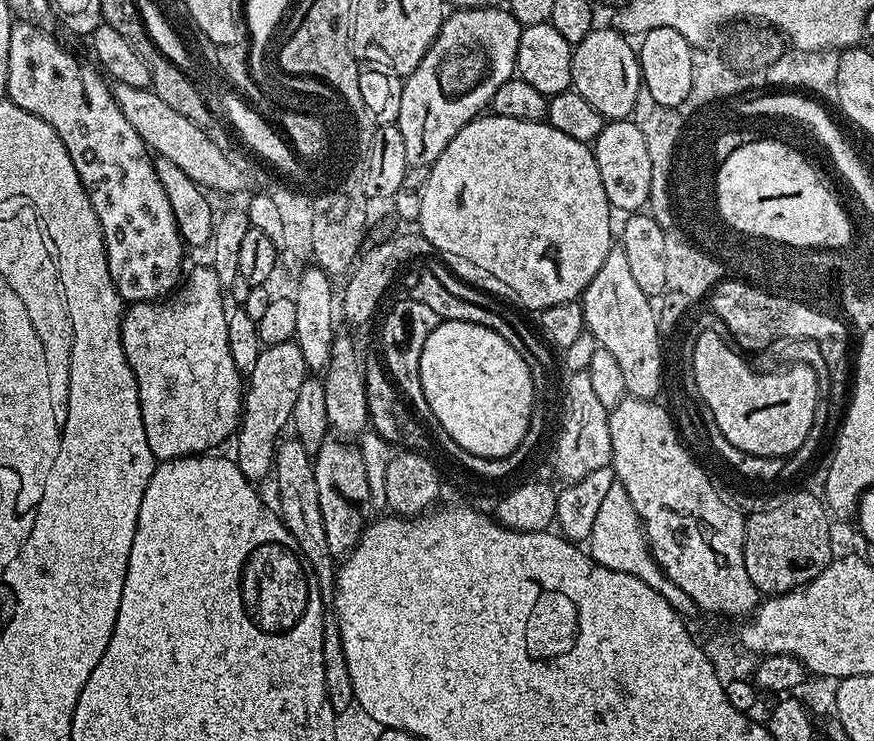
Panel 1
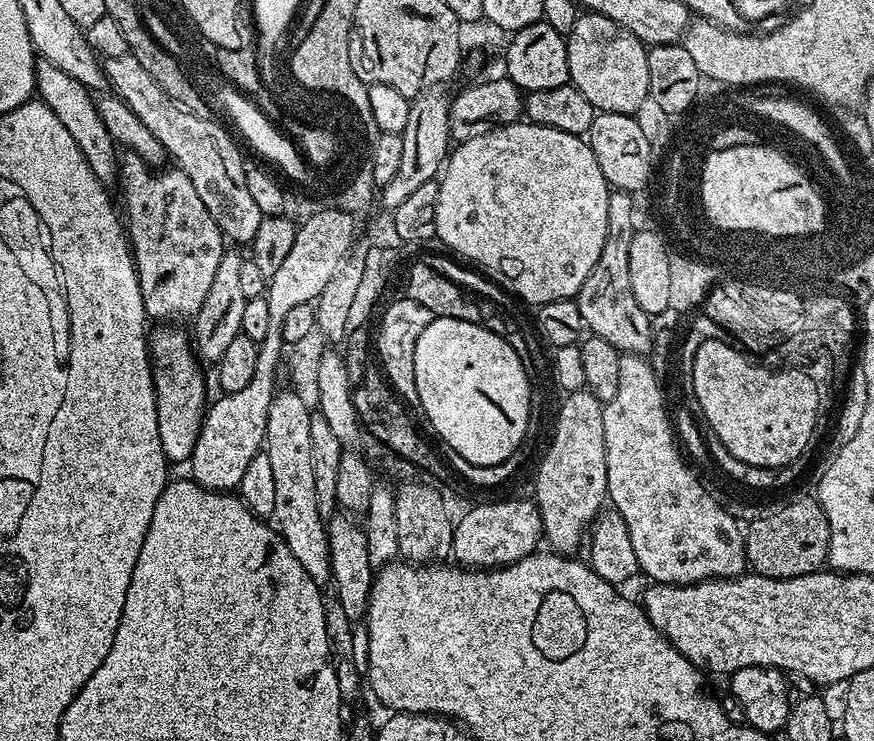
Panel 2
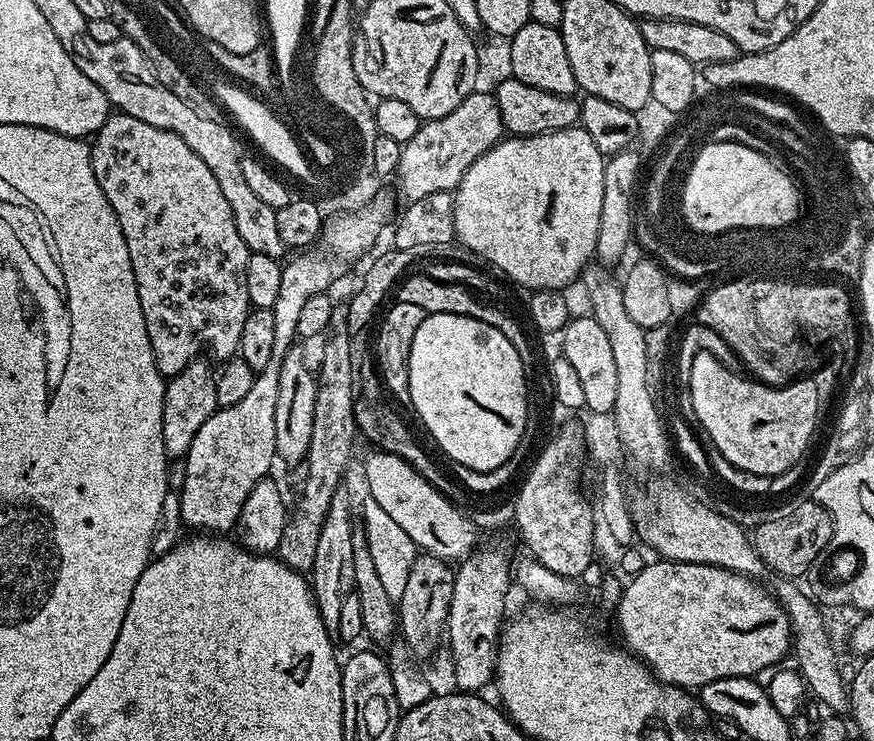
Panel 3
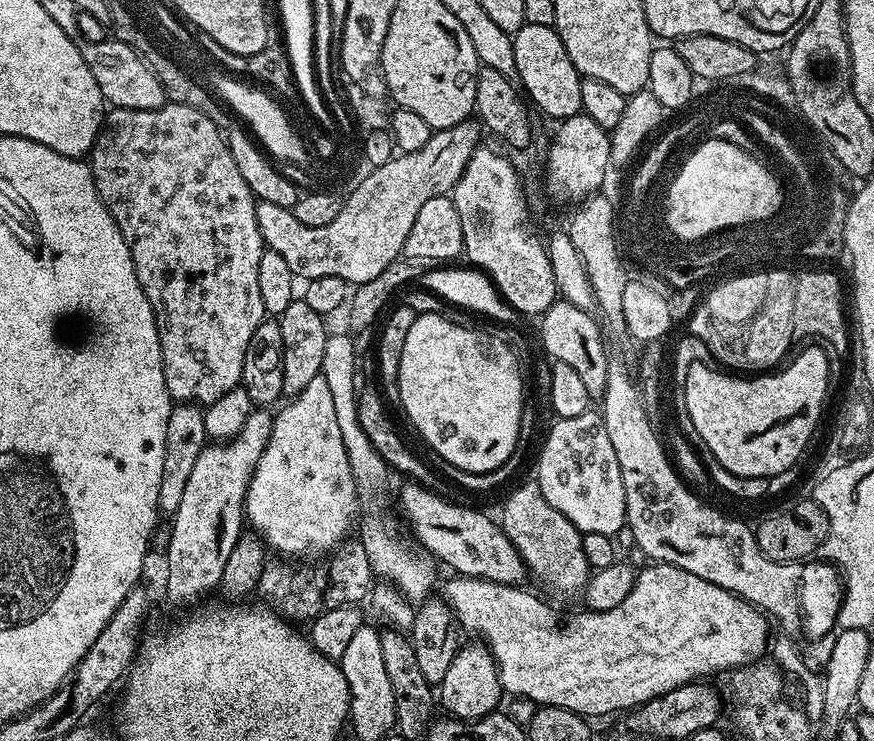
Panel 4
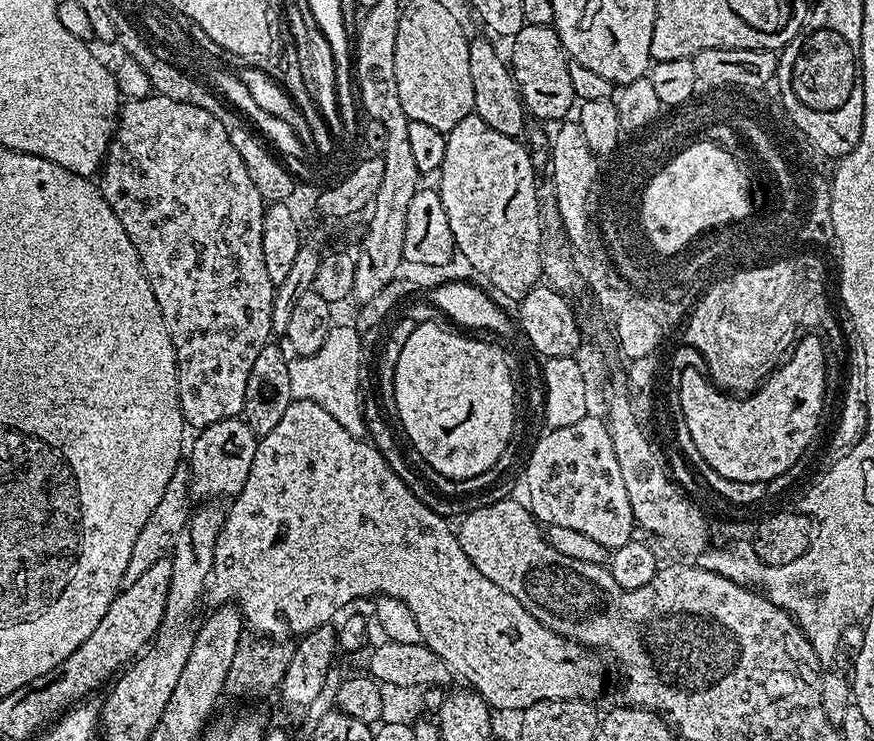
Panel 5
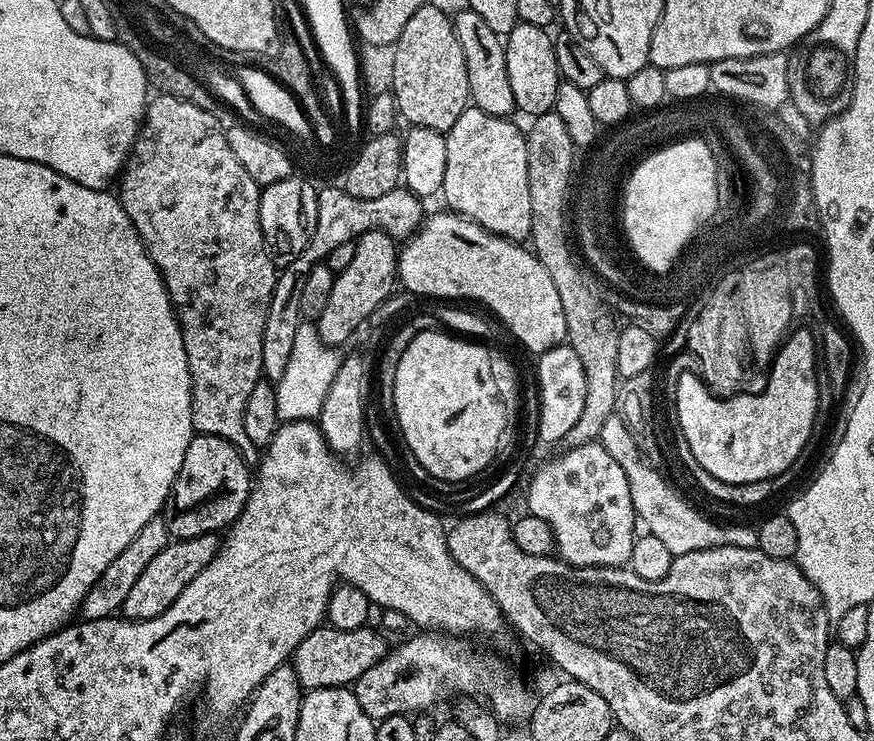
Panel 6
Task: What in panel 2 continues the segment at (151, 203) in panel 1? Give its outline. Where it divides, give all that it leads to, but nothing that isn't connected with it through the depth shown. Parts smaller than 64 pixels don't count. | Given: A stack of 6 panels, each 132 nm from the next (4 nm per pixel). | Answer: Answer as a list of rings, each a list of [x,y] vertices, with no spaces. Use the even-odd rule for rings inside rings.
[[[43,62],[36,65],[36,92],[42,103],[58,114],[58,122],[70,130],[70,136],[78,142],[78,150],[82,150],[97,178],[105,182],[115,181],[118,176],[118,148],[98,114],[93,93],[84,88],[82,82],[70,78],[70,74],[62,74],[58,66]]]

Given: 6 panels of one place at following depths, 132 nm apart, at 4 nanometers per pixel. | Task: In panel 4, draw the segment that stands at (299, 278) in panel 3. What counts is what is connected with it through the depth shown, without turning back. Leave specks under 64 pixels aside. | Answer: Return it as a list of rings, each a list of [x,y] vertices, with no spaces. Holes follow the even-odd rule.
[[[254,410],[250,418],[238,430],[231,440],[212,442],[198,454],[198,462],[194,462],[194,470],[186,482],[186,491],[182,493],[182,502],[171,517],[172,533],[168,536],[168,581],[164,588],[168,591],[168,600],[172,604],[184,604],[187,600],[196,600],[208,591],[215,589],[222,578],[222,570],[226,570],[226,561],[230,558],[230,550],[234,550],[234,542],[242,534],[240,527],[245,527],[244,499],[250,486],[250,478],[262,458],[262,450],[270,442],[270,430],[274,416],[268,410]]]

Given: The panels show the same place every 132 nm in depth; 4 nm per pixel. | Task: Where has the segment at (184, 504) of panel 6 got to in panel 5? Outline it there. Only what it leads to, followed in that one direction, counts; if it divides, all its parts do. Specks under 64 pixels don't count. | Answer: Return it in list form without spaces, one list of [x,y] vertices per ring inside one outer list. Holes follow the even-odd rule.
[[[231,416],[230,418],[226,418],[222,422],[214,422],[214,426],[206,426],[205,428],[199,429],[195,433],[196,441],[191,441],[190,444],[190,452],[192,448],[192,457],[188,458],[186,460],[186,463],[191,471],[192,474],[192,483],[190,485],[190,491],[195,497],[197,501],[200,502],[208,502],[211,501],[213,498],[220,498],[216,496],[228,496],[227,498],[235,498],[236,495],[238,495],[242,489],[246,486],[246,478],[250,474],[250,466],[254,466],[254,454],[256,453],[256,446],[258,443],[258,438],[254,434],[254,430],[250,430],[250,426],[243,420],[240,416]]]

